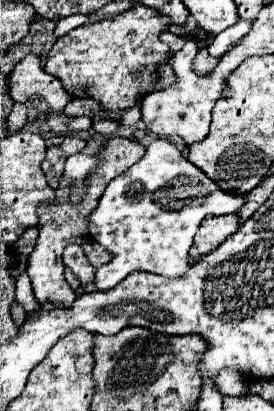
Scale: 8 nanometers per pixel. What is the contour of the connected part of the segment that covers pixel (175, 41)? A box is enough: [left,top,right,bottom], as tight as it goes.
[160,30,186,54]

